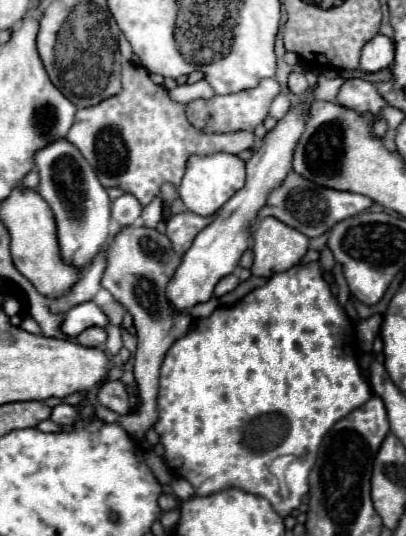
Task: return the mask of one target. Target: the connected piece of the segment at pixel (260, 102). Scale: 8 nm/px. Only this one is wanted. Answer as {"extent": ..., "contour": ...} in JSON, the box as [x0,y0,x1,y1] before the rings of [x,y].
{"extent":[188,79,282,133],"contour":[[[262,79],[258,83],[258,87],[254,87],[254,89],[238,91],[232,95],[216,95],[212,99],[190,101],[188,103],[188,117],[194,127],[204,129],[208,133],[230,133],[230,131],[240,131],[240,129],[254,131],[254,127],[258,123],[262,123],[264,117],[268,115],[268,107],[280,91],[282,91],[282,87],[278,85],[276,79]]]}

